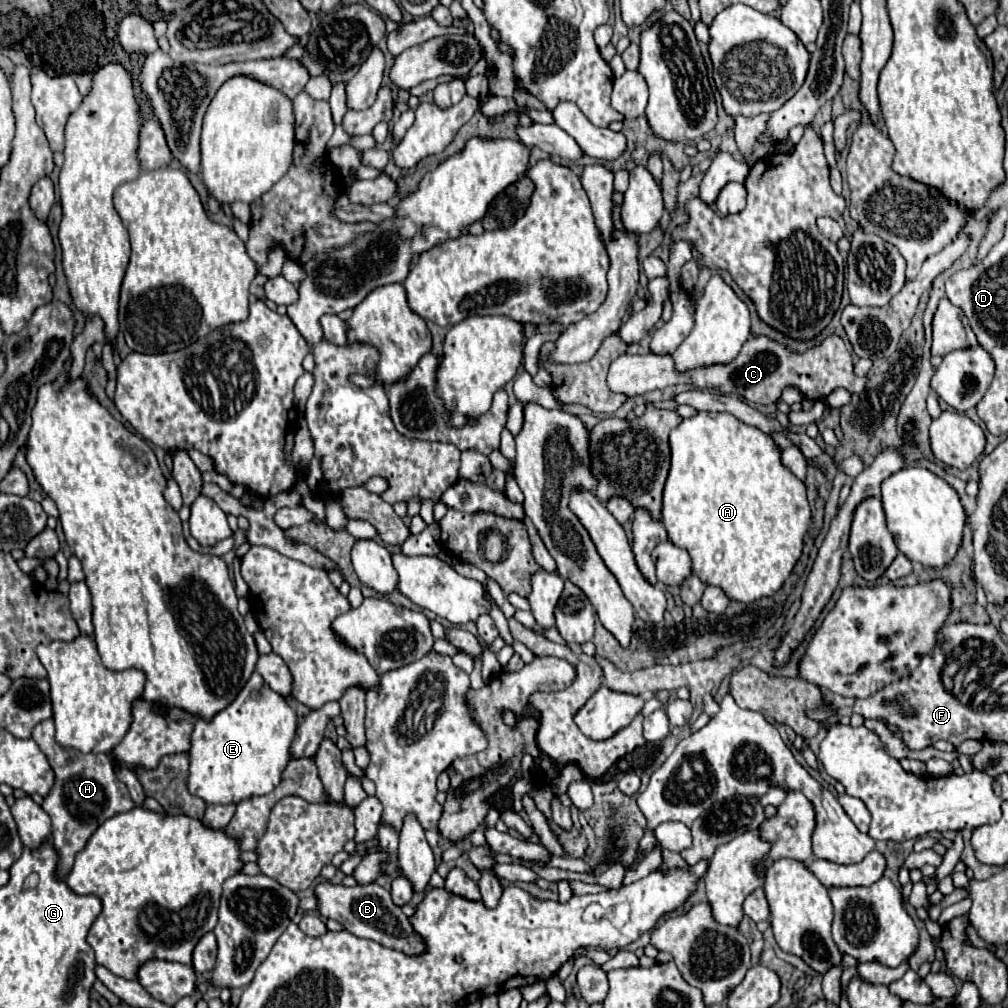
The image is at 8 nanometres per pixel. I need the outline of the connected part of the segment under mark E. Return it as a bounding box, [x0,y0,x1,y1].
[187,673,297,805]

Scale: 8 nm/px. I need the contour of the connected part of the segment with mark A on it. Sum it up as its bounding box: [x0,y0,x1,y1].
[661,411,811,603]

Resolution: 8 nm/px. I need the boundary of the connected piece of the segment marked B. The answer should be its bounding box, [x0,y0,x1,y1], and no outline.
[315,883,427,957]

